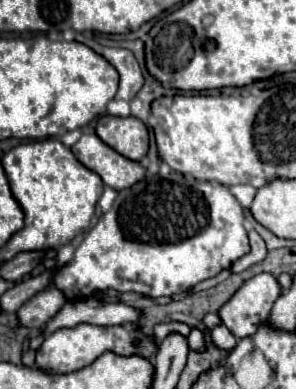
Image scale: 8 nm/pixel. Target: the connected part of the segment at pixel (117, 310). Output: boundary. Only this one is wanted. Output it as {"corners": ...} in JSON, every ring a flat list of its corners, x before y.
{"corners":[[94,298,66,302,64,308,42,328,44,334,52,334,58,328,74,328,76,324,98,324,98,326,120,326,138,320,138,310,122,302,102,302]]}

